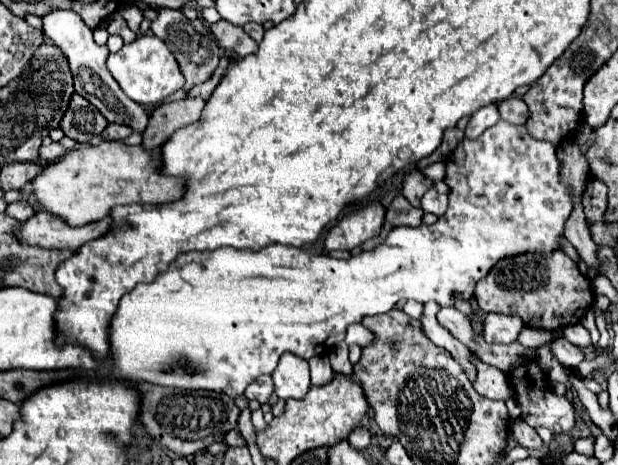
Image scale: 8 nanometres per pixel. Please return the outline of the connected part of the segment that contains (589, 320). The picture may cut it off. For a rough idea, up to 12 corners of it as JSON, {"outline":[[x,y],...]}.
{"outline":[[592,308],[585,312],[580,322],[588,329],[592,344],[598,345],[600,333],[595,324]]}

